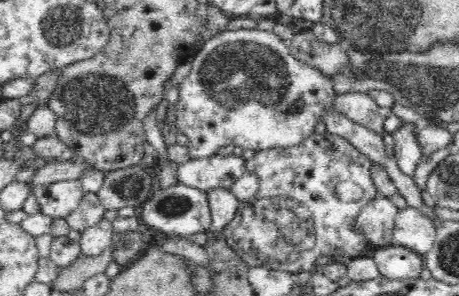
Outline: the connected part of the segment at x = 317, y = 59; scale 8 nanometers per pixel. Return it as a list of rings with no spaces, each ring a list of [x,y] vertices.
[[[313,30],[294,34],[289,48],[296,59],[317,68],[328,78],[345,74],[352,67],[347,51],[343,51],[340,44],[319,40],[313,34]]]

